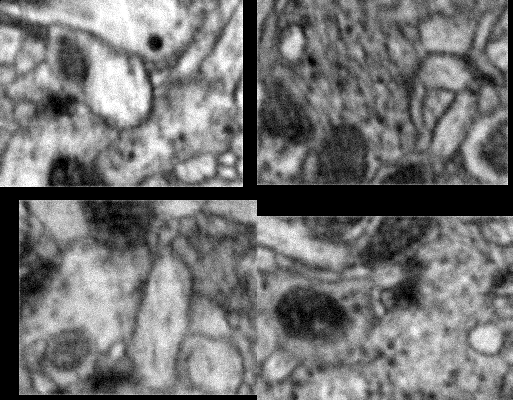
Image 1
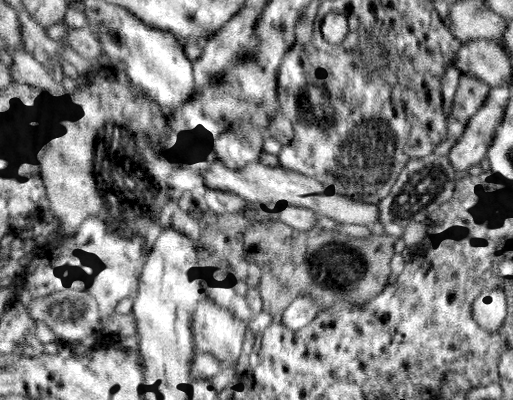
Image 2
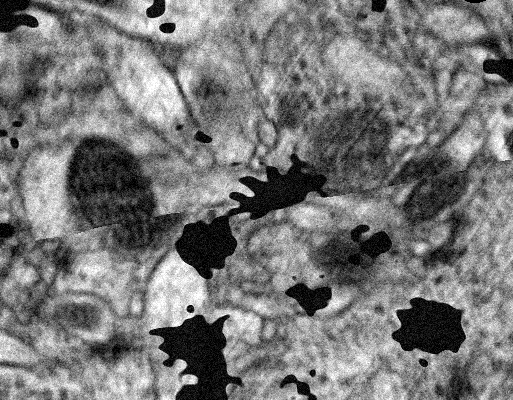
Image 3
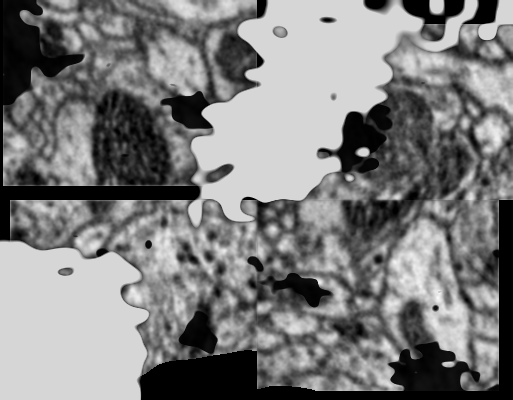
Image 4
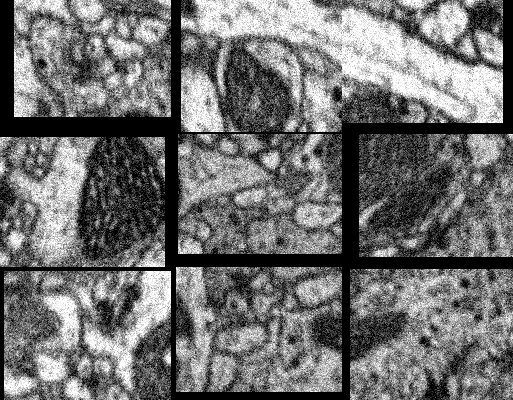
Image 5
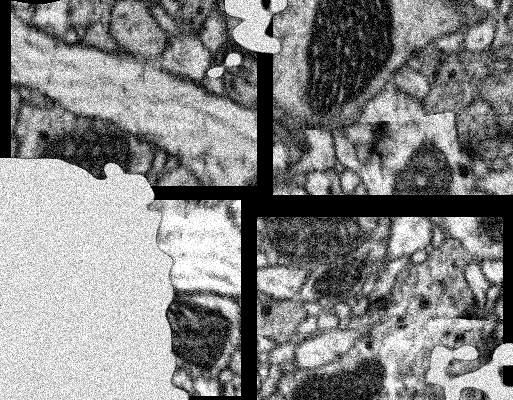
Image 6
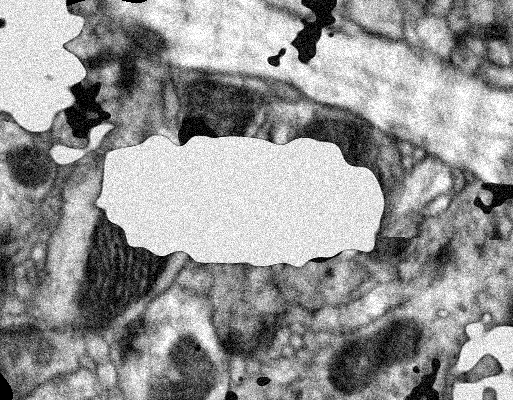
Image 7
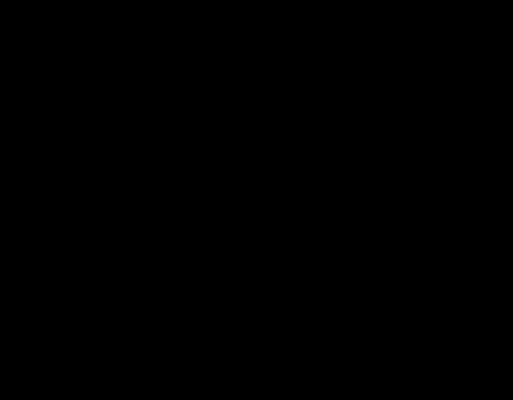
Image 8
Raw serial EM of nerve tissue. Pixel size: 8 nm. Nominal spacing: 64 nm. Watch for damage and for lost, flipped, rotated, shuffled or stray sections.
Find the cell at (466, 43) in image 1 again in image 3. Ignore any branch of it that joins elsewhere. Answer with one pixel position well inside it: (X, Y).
(452, 24)

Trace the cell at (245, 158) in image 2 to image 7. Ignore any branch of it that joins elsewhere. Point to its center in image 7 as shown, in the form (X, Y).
(221, 114)

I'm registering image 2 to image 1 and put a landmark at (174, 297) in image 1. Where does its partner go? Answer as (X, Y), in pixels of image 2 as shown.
(179, 263)

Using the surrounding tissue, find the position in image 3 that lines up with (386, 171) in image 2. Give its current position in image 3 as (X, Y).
(375, 162)

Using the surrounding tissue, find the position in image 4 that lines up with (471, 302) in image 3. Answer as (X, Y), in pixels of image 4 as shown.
(209, 233)

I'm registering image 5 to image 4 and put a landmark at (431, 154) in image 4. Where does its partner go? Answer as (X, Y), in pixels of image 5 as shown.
(426, 161)

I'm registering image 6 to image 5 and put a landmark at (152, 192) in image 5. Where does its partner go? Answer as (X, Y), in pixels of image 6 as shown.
(381, 17)

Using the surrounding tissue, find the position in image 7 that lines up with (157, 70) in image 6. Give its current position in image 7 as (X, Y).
(402, 54)

